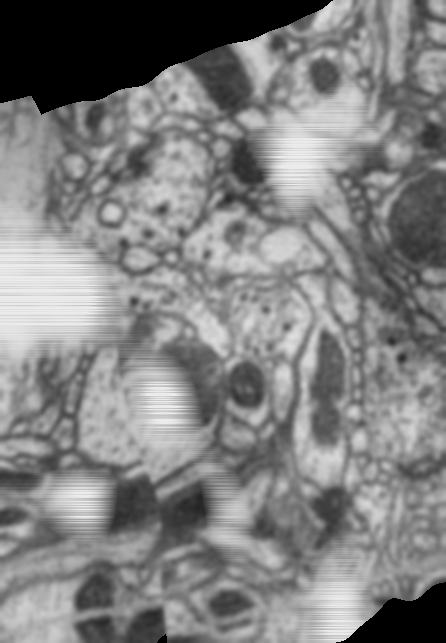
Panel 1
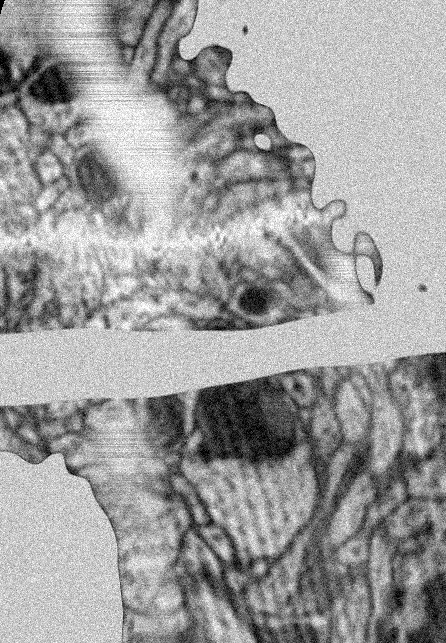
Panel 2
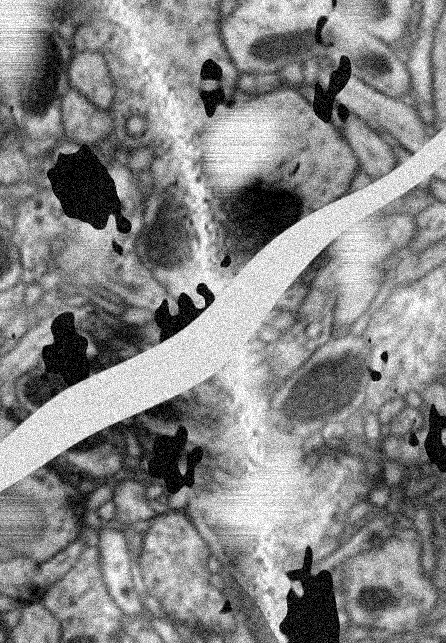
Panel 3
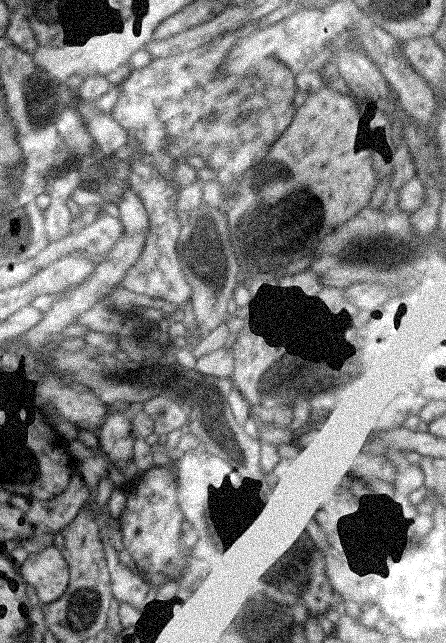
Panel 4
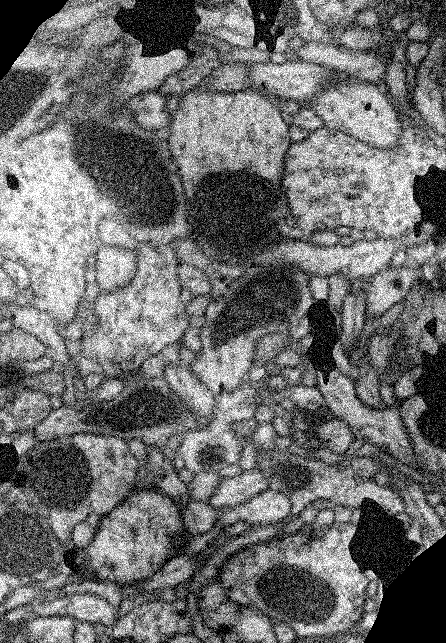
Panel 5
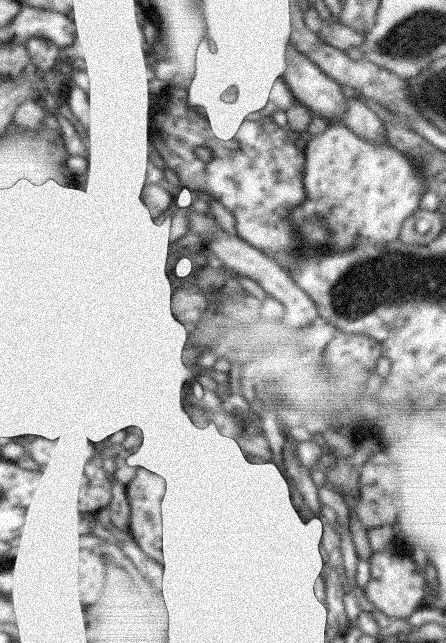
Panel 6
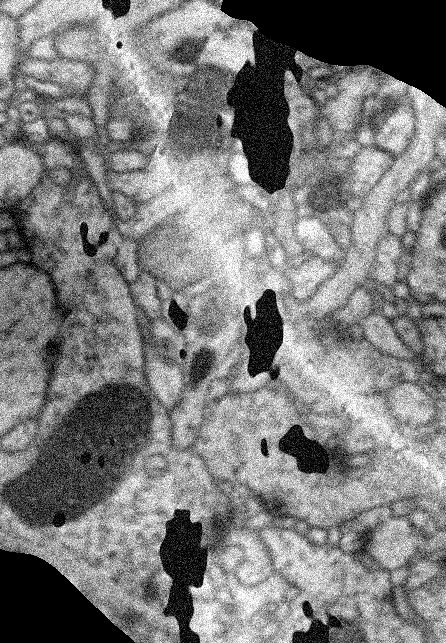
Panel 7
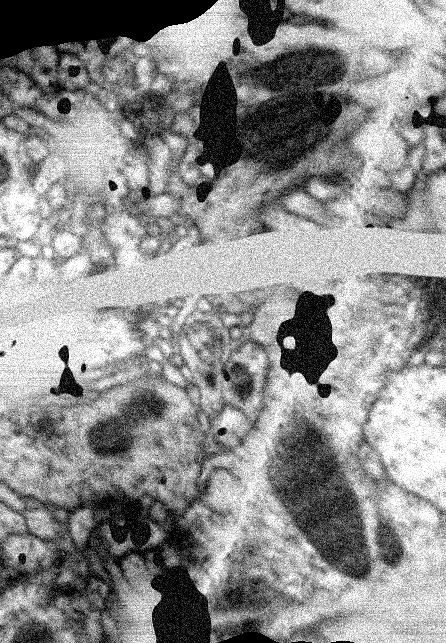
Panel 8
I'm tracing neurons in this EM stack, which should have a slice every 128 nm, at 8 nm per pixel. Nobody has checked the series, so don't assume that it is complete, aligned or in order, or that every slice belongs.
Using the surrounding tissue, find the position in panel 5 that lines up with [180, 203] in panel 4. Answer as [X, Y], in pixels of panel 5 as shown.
[338, 267]

